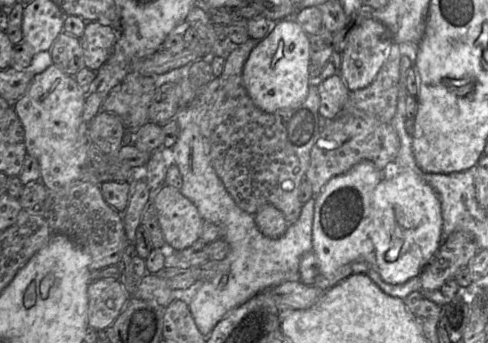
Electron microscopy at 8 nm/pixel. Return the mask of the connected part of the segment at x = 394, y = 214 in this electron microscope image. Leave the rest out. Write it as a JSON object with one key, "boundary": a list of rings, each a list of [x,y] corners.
{"boundary":[[[394,161],[383,169],[385,176],[375,187],[371,203],[370,233],[374,244],[375,270],[388,284],[402,284],[420,275],[443,241],[441,202],[434,189],[412,170],[398,169]]]}

